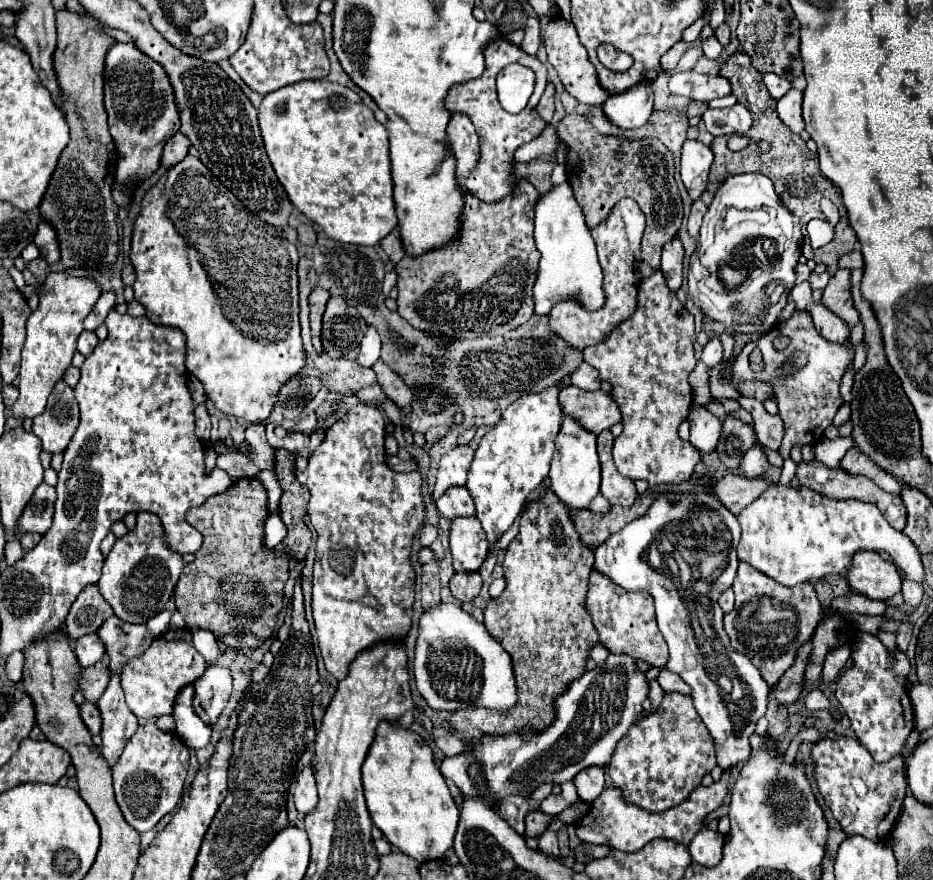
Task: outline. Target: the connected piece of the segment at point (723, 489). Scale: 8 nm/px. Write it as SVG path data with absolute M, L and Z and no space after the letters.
M726 474L720 480L714 480L710 486L710 492L720 500L722 506L726 506L734 516L742 512L744 506L752 504L770 484L764 478L744 478L736 474Z

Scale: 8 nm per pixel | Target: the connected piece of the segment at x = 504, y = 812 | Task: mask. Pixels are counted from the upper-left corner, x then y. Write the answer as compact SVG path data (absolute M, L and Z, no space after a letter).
M540 784L536 792L532 792L530 798L522 798L522 796L508 796L506 800L500 802L498 806L498 814L512 826L516 828L520 834L524 834L524 816L530 810L536 810L540 806L540 802L552 792L554 784Z

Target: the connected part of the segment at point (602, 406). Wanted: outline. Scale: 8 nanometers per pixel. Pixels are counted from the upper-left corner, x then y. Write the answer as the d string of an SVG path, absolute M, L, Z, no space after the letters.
M570 384L560 390L560 404L564 414L572 414L578 422L582 422L586 430L594 434L610 430L622 420L620 408L616 406L614 398L610 394L604 394L602 390L586 392Z

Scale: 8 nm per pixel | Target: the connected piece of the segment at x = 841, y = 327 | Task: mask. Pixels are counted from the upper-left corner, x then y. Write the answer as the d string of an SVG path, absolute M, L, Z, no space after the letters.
M816 302L810 310L812 322L816 326L816 330L820 332L820 336L824 336L830 342L846 342L848 340L848 324L844 320L840 320L836 314L832 314L824 304Z

